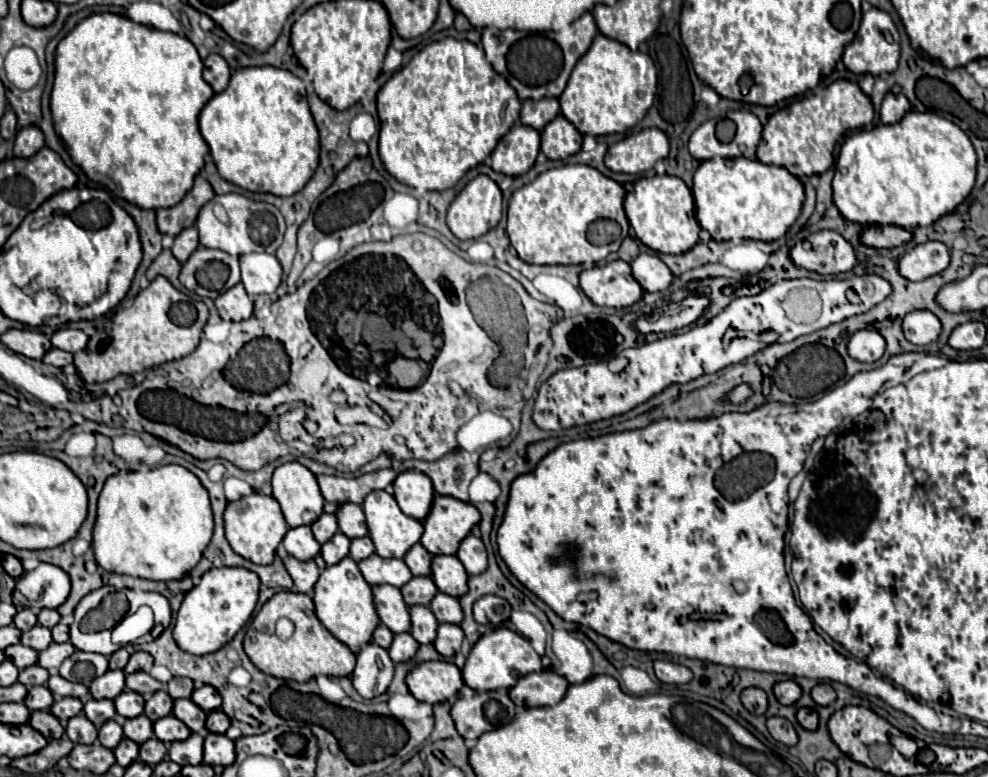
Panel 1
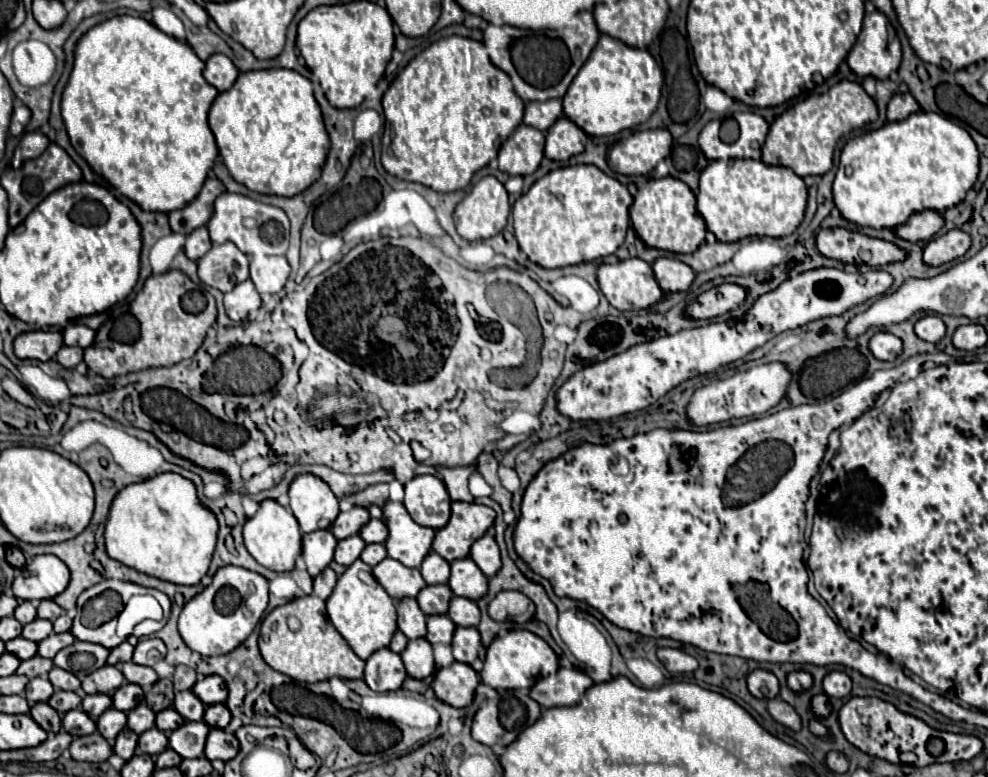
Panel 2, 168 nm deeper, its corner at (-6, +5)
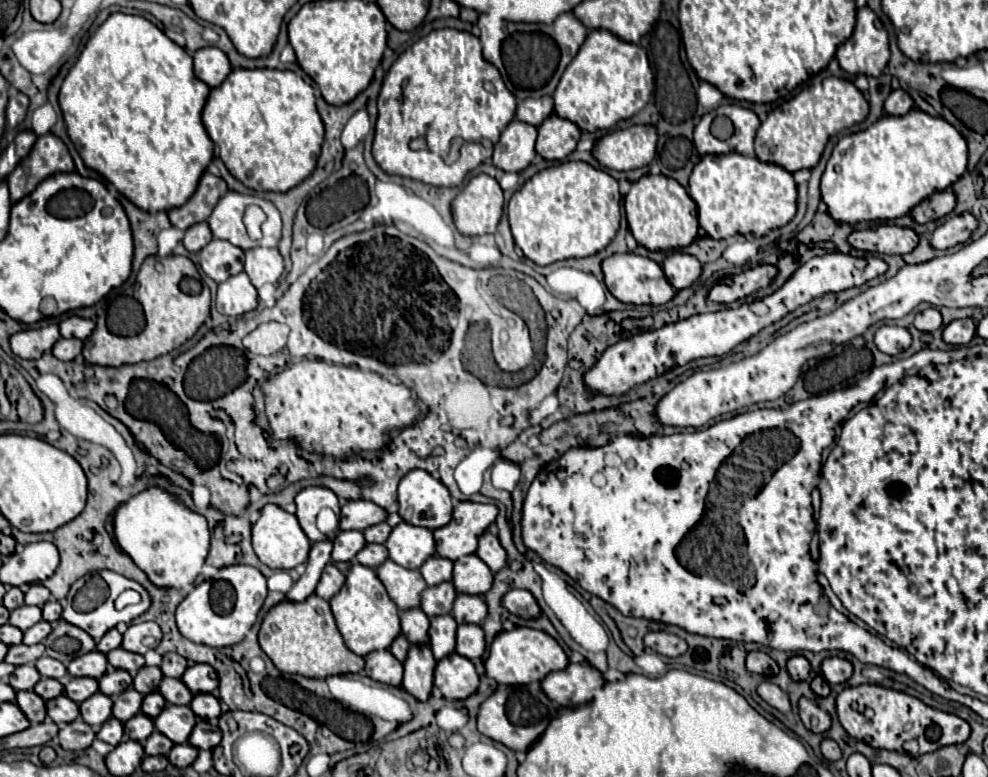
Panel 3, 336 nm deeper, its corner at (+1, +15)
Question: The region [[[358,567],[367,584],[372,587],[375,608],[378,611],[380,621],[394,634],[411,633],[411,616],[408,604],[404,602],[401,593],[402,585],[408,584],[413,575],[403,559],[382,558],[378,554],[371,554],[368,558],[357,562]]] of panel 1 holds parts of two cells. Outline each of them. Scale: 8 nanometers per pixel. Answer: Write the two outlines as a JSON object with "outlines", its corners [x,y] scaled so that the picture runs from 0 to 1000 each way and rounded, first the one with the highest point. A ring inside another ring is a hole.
{"outlines":[[[[380,712],[361,726],[370,750],[376,755],[394,752],[406,758],[407,753],[413,752],[418,744],[417,736],[408,719],[387,718]]],[[[394,752],[378,754],[380,782],[385,799],[399,816],[416,815],[416,793],[406,758]]]]}

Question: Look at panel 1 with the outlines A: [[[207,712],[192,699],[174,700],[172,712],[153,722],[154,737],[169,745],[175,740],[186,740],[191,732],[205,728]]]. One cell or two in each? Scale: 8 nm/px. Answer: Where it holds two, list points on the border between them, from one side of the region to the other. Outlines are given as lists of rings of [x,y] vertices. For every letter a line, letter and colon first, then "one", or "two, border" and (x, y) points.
A: two, border (171, 713), (181, 721), (191, 731)

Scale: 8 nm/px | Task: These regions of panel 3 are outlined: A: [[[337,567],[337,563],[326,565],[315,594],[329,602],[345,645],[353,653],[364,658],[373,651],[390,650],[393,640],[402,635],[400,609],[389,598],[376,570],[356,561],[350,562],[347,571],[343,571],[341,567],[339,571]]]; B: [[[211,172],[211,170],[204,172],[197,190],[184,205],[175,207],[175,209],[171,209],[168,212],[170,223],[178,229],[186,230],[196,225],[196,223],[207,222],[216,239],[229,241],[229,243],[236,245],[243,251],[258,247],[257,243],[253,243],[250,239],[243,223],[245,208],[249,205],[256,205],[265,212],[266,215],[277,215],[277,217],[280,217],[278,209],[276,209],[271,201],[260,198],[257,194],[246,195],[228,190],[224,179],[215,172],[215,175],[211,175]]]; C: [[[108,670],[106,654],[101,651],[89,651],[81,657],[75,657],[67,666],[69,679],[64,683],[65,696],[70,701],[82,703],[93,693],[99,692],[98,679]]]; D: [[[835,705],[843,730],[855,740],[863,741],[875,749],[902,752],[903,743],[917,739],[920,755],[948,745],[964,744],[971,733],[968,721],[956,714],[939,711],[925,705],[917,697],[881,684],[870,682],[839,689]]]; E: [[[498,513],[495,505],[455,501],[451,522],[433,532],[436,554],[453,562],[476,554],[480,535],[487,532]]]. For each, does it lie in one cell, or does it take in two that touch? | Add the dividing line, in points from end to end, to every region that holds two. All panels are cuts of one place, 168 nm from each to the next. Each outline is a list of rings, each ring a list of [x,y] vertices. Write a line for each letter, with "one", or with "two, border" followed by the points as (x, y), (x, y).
A: two, border (345, 571), (345, 580), (342, 586), (329, 601)
B: two, border (227, 189), (214, 205), (207, 221)
C: two, border (69, 676), (92, 676), (97, 679)
D: one
E: one

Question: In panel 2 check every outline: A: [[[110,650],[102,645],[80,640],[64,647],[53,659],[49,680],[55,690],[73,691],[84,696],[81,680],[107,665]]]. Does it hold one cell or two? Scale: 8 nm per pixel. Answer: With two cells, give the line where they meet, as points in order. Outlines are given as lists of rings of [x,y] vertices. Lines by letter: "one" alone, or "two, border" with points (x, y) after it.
A: two, border (55, 667), (59, 666), (66, 670), (69, 669), (81, 679)

